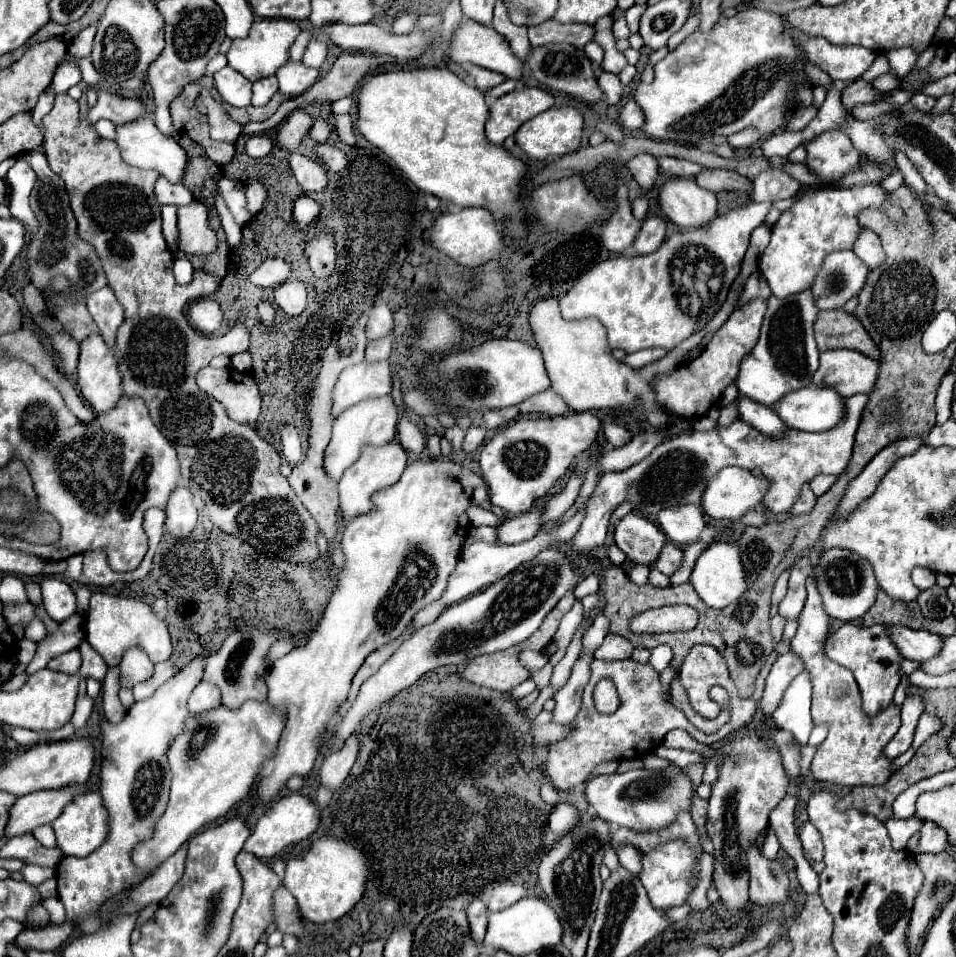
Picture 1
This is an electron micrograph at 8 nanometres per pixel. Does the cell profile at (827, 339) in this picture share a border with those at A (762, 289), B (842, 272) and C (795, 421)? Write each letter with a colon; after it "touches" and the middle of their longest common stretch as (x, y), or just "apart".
A: apart
B: touches (830, 310)
C: apart

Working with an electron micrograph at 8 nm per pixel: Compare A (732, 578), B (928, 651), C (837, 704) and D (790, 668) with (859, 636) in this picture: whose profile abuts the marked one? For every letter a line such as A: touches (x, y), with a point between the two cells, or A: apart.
A: apart
B: touches (893, 643)
C: touches (854, 679)
D: apart

